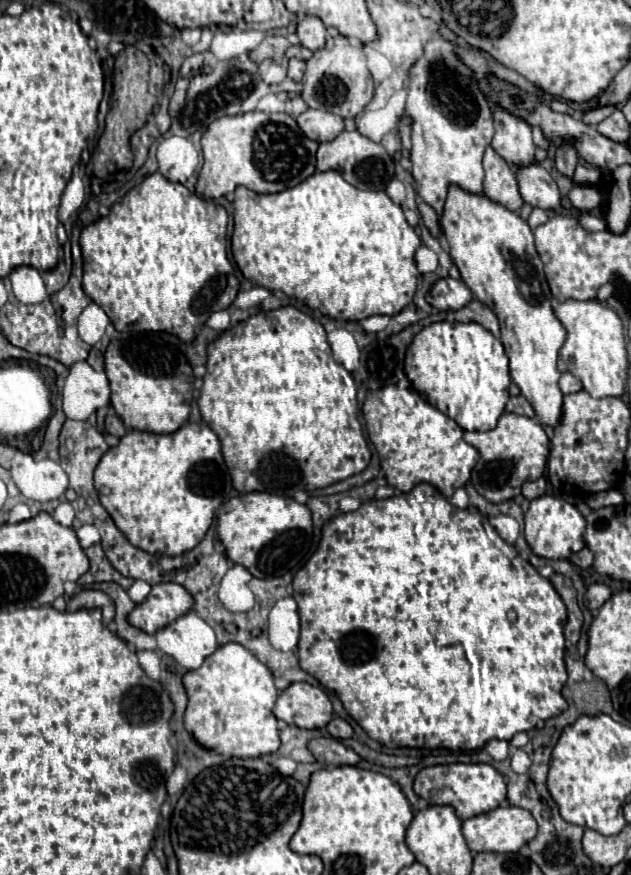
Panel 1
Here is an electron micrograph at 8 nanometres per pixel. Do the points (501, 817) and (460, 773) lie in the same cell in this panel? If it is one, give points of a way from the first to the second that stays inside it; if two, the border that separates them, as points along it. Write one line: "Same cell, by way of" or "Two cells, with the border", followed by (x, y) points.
Two cells, with the border (462, 821), (491, 812), (498, 808), (498, 806), (506, 804)

